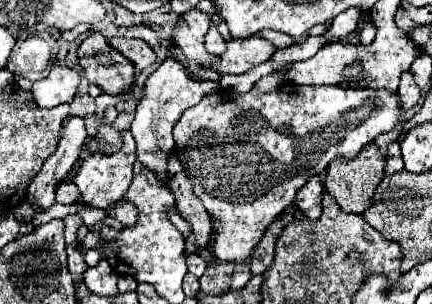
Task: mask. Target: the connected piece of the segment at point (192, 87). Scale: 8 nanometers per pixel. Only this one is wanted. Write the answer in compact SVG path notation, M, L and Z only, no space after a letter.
M166 58L156 72L152 72L146 80L144 86L144 98L138 102L136 106L136 118L132 122L132 136L136 140L136 156L138 160L152 172L158 174L160 182L166 184L166 166L168 166L168 156L174 150L174 140L172 140L172 128L176 126L176 122L180 120L180 116L184 114L184 110L196 106L202 96L218 92L220 84L218 82L194 82L188 78L186 70L182 68L182 64L178 60Z

